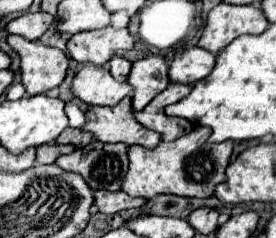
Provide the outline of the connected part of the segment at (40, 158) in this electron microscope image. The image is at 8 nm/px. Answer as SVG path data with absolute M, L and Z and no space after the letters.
M43 144L37 148L37 164L53 164L61 156L61 146L57 144Z

